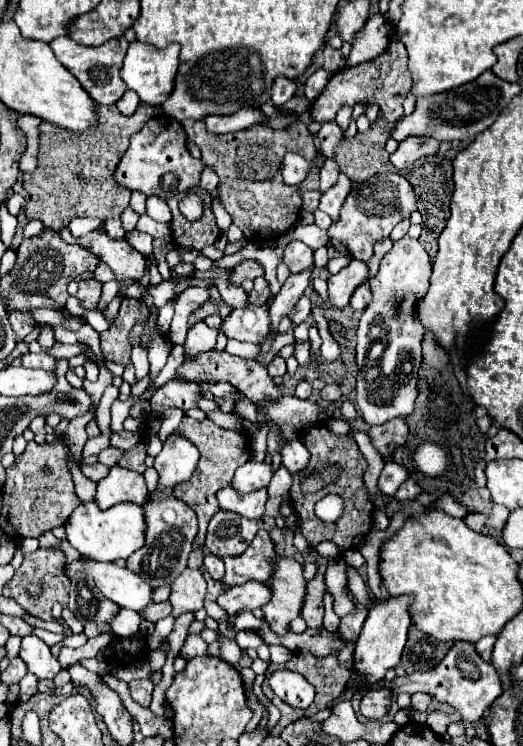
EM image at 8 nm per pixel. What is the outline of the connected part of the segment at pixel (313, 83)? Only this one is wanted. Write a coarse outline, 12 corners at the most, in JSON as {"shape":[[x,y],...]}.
{"shape":[[318,69],[308,77],[304,95],[310,101],[326,87],[330,73]]}

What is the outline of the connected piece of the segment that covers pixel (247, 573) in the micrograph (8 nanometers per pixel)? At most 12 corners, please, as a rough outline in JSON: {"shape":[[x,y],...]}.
{"shape":[[260,531],[238,557],[224,557],[226,585],[266,583],[274,543]]}

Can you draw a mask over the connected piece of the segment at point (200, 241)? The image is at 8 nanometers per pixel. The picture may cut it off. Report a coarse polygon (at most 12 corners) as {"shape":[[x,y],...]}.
{"shape":[[200,189],[204,215],[196,223],[182,219],[180,197],[166,203],[172,211],[172,243],[202,251],[220,237],[210,193]]}

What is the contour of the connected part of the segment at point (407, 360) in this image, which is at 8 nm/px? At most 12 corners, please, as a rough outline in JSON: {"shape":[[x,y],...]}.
{"shape":[[408,235],[356,331],[368,425],[414,411],[430,257]]}

